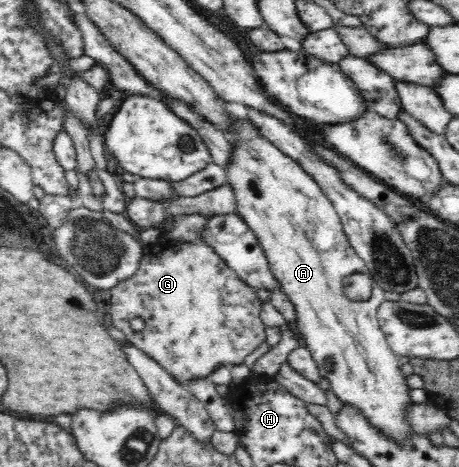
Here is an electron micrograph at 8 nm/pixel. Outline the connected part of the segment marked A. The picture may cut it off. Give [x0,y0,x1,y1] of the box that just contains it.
[222,118,412,439]

